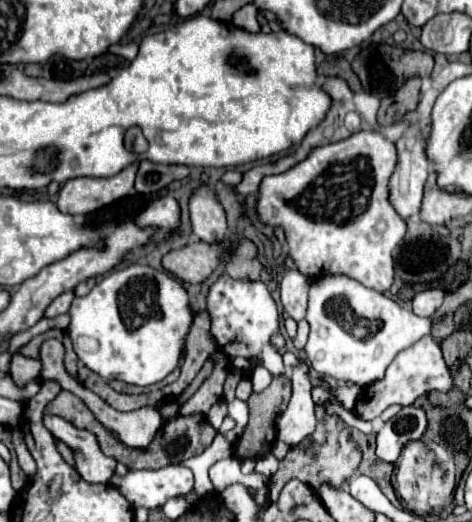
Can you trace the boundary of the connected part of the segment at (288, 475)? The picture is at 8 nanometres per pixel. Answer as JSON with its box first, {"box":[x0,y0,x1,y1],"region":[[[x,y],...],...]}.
{"box":[269,415,361,501],"region":[[[333,415],[333,421],[337,421],[337,441],[345,441],[345,445],[313,445],[313,457],[309,457],[309,453],[287,453],[285,459],[279,463],[277,473],[269,479],[269,491],[271,491],[269,501],[275,501],[279,497],[279,491],[283,489],[283,485],[289,479],[301,479],[311,489],[317,491],[317,485],[321,485],[325,481],[329,481],[333,485],[345,485],[345,481],[351,477],[351,473],[355,473],[355,469],[359,467],[359,461],[361,461],[361,449],[351,439],[349,427],[343,423],[343,419]]]}

